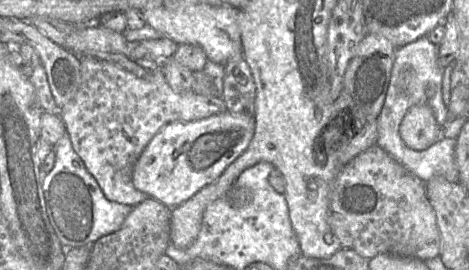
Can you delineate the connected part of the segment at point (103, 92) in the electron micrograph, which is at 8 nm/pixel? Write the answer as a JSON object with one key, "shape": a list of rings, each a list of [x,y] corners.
{"shape":[[[94,57],[80,59],[81,83],[75,96],[60,109],[67,134],[74,151],[99,184],[104,196],[110,200],[134,207],[148,199],[132,182],[135,163],[150,140],[166,125],[175,121],[192,121],[225,110],[222,97],[211,98],[194,92],[176,93],[162,71],[140,78],[113,62]]]}

